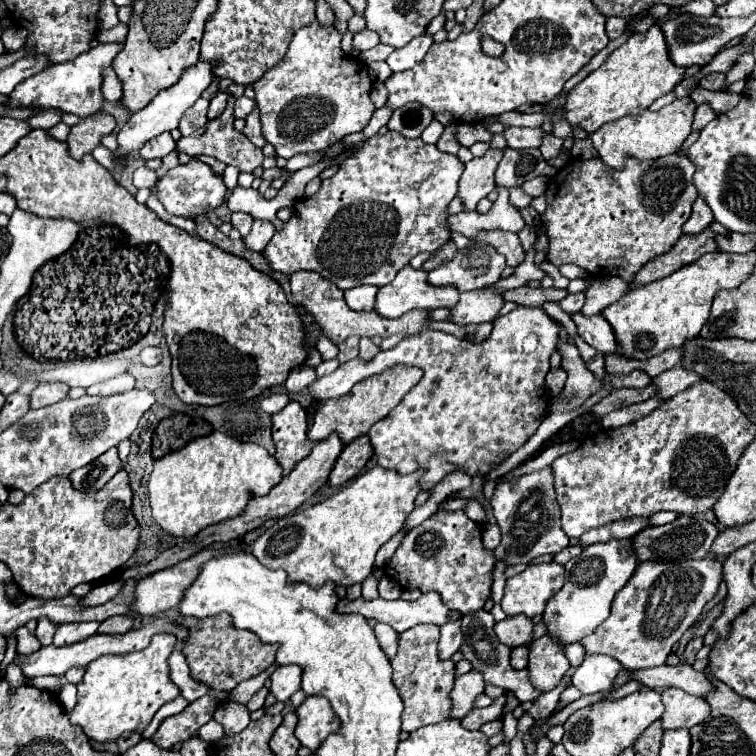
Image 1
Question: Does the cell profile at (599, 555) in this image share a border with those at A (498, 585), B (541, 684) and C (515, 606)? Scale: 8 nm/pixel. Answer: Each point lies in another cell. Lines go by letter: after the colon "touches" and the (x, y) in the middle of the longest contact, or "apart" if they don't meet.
A: apart
B: touches (555, 639)
C: touches (558, 590)

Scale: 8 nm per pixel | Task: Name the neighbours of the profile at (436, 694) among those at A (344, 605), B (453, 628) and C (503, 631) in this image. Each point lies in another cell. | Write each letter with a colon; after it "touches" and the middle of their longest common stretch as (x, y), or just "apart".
A: touches (418, 624)
B: touches (437, 647)
C: apart

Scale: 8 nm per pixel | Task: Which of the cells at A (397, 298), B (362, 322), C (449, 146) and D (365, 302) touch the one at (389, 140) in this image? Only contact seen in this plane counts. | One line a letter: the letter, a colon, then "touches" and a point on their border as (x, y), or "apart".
A: touches (394, 276)
B: touches (320, 275)
C: touches (445, 151)
D: touches (361, 285)

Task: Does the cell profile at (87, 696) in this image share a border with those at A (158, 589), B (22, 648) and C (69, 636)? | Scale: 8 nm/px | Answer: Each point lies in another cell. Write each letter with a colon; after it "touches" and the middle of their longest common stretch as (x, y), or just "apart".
A: apart
B: apart
C: apart

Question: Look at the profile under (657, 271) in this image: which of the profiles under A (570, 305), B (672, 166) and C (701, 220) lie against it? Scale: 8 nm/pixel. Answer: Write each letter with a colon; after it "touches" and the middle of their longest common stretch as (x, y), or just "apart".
A: apart
B: touches (656, 258)
C: touches (696, 234)

